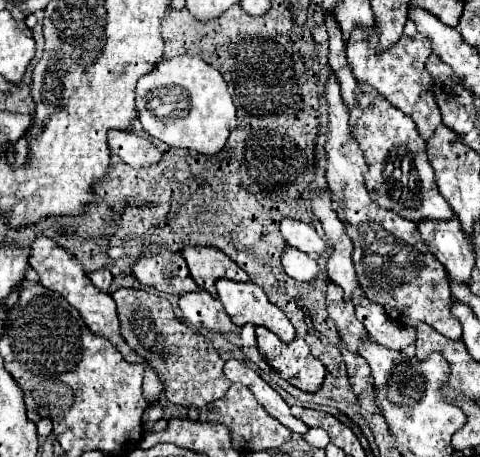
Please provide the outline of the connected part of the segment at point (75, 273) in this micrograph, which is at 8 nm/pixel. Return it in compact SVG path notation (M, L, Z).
M37 236L35 242L31 244L31 256L29 256L29 266L39 274L39 282L53 290L53 292L59 292L71 306L75 306L81 314L81 318L85 320L85 324L89 326L89 330L101 338L107 338L109 342L115 344L115 348L123 354L123 358L131 364L143 364L144 380L143 380L143 396L146 400L155 402L162 391L162 384L155 370L153 370L148 364L145 364L145 359L141 358L133 348L127 346L127 342L123 340L121 332L119 332L119 320L117 320L117 312L115 312L115 300L93 286L93 282L89 280L87 272L83 270L83 266L77 264L77 260L65 250L61 248L57 242L53 242L51 238L45 238L45 236Z

